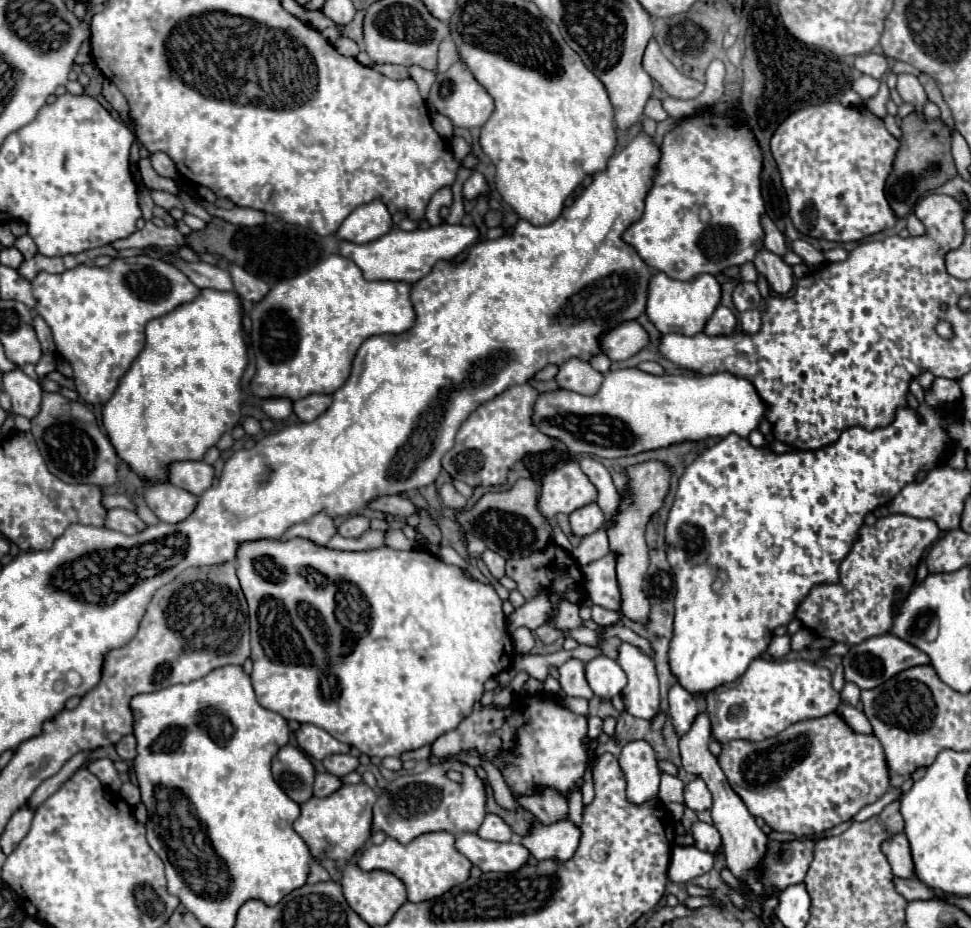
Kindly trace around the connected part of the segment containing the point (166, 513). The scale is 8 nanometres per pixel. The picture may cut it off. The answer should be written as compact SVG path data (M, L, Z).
M153 483L145 487L143 497L147 507L165 523L185 521L199 501L197 495L169 483Z

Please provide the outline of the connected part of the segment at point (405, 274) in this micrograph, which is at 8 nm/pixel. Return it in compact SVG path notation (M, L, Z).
M447 223L429 227L429 229L415 229L415 231L401 231L395 227L389 233L385 233L385 237L379 237L377 241L371 241L365 245L353 245L349 241L343 241L339 245L339 253L351 259L363 271L365 279L403 281L411 285L421 277L425 277L439 259L447 259L447 261L453 259L455 255L471 247L477 241L477 237L479 237L479 231L475 227L447 225Z

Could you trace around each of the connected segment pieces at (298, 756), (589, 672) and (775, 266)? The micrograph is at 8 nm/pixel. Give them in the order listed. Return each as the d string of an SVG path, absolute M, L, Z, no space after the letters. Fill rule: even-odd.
M285 745L279 749L273 757L273 777L295 803L301 805L313 797L315 769L299 747Z
M599 655L585 665L585 677L595 695L603 699L619 695L627 685L627 675L621 669L621 665L605 655Z
M759 251L757 257L753 259L755 269L759 271L759 275L763 275L769 283L769 287L777 293L777 295L787 295L793 287L793 273L791 267L777 257L775 253L769 251Z

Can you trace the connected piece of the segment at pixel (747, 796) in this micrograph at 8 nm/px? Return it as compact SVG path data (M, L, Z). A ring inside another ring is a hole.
M837 713L793 723L777 737L765 739L761 743L747 739L729 741L723 745L719 765L733 791L745 801L751 815L763 817L773 831L785 831L797 837L823 833L855 817L865 805L877 801L889 789L889 771L877 737L853 733L853 729L849 729L849 725L845 725Z

